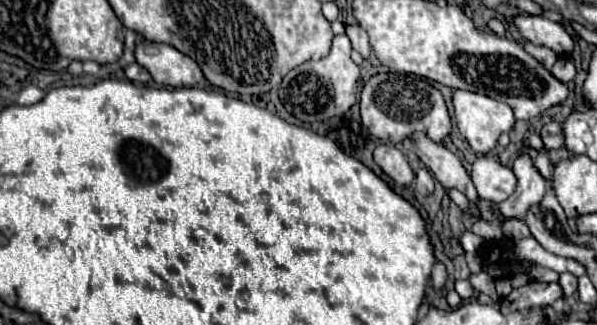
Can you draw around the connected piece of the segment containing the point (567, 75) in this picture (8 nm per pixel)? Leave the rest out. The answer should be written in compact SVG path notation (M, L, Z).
M560 57L556 61L556 65L552 67L552 75L562 81L562 83L568 83L576 77L576 71L574 71L574 61L570 57Z

